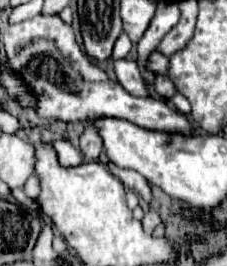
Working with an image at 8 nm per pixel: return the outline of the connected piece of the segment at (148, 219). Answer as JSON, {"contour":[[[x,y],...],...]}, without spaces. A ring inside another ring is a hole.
{"contour":[[[149,210],[149,212],[143,216],[141,224],[143,224],[143,230],[145,230],[145,232],[153,232],[153,230],[161,224],[161,218],[159,218],[159,214],[157,214],[157,212]]]}

